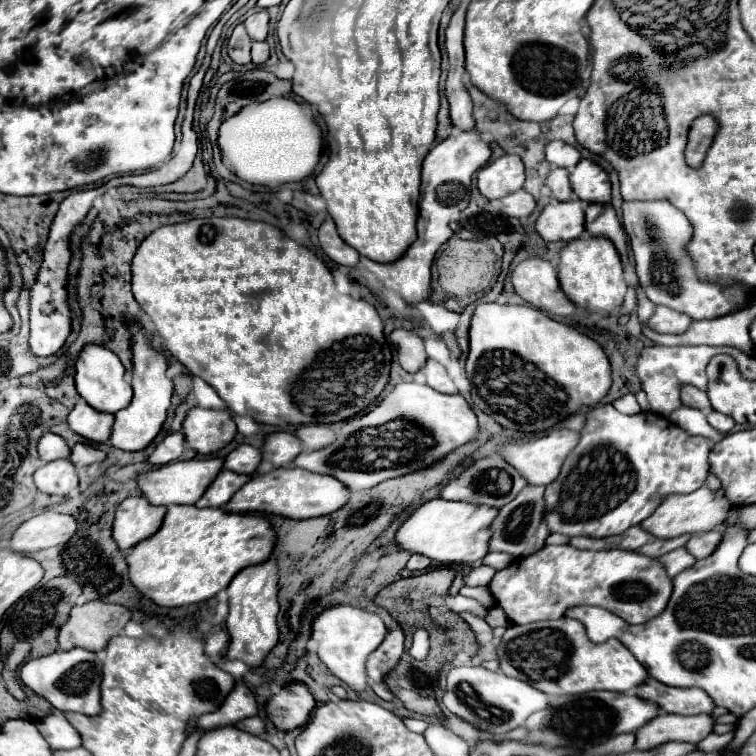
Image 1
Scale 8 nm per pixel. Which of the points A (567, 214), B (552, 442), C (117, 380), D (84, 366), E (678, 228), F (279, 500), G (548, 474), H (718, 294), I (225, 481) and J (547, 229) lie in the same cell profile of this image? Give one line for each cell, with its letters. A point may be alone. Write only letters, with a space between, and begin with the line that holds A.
A J
B G
C D
E H
F
I

